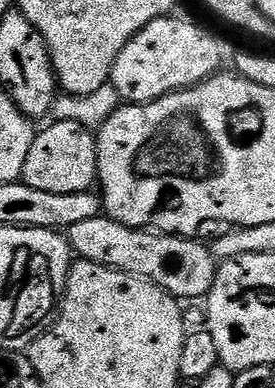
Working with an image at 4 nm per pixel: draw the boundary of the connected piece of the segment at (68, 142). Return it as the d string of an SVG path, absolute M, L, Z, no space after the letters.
M56 120L52 124L35 135L30 152L27 153L22 181L42 192L73 194L92 190L98 182L95 133L80 123Z

